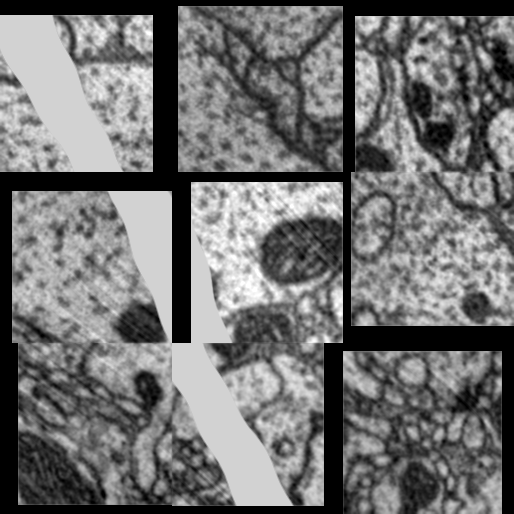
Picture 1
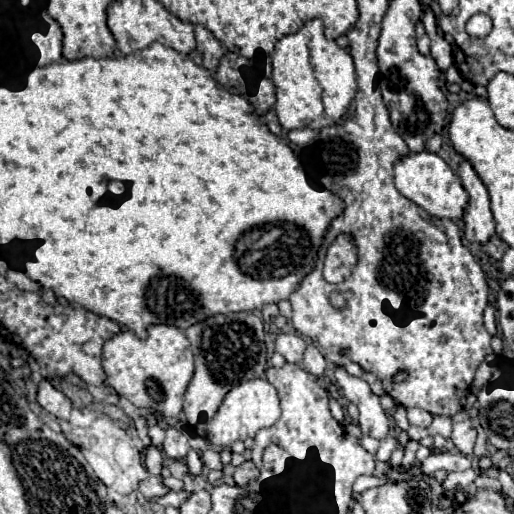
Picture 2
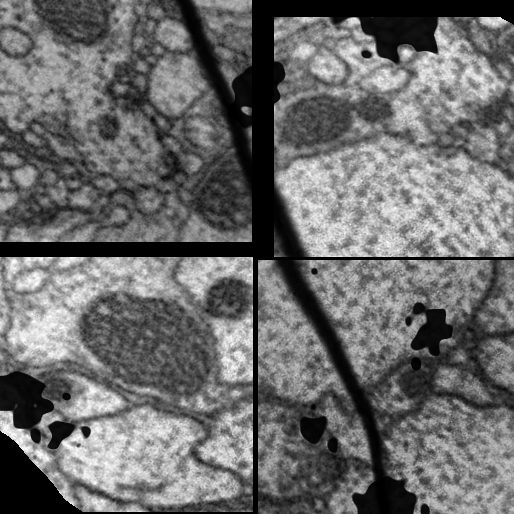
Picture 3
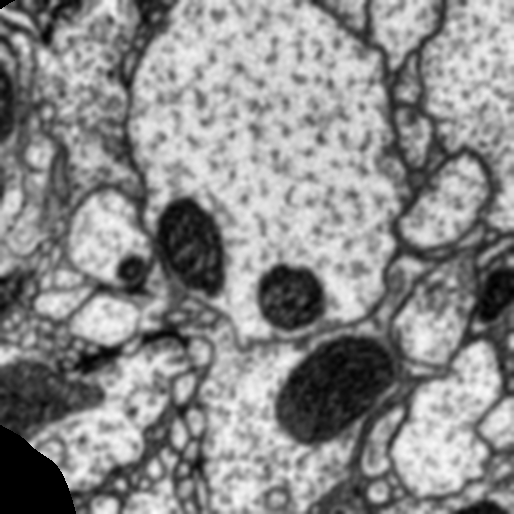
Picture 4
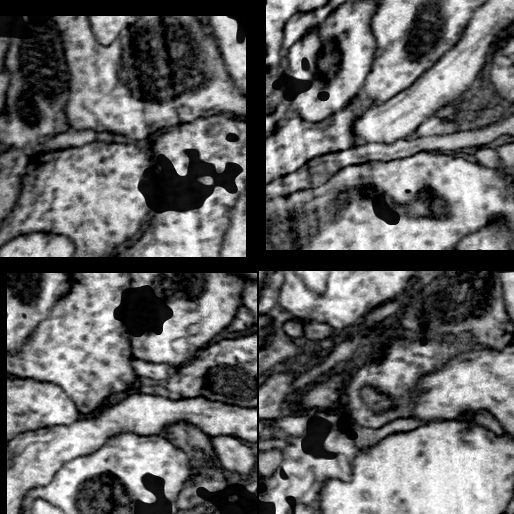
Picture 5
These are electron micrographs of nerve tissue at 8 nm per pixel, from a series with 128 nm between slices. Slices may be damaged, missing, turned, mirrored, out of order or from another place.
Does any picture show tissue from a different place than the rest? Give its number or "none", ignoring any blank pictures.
5

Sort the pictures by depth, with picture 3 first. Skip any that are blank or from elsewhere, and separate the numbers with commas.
3, 4, 2, 1

